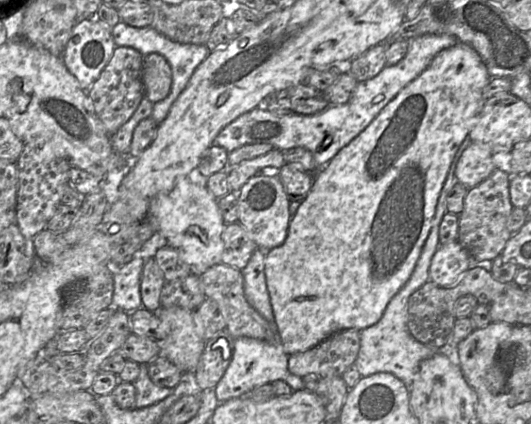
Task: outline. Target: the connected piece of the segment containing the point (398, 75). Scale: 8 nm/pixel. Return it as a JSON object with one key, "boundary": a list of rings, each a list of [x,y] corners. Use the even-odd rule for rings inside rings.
{"boundary":[[[426,34],[409,39],[405,57],[393,66],[385,66],[375,77],[358,82],[347,103],[329,105],[324,111],[314,115],[275,115],[263,107],[257,107],[226,125],[216,136],[213,144],[224,148],[228,153],[244,145],[262,143],[271,144],[274,149],[281,151],[303,147],[312,153],[318,172],[364,131],[382,109],[429,66],[438,53],[457,43],[458,39],[450,35]]]}

